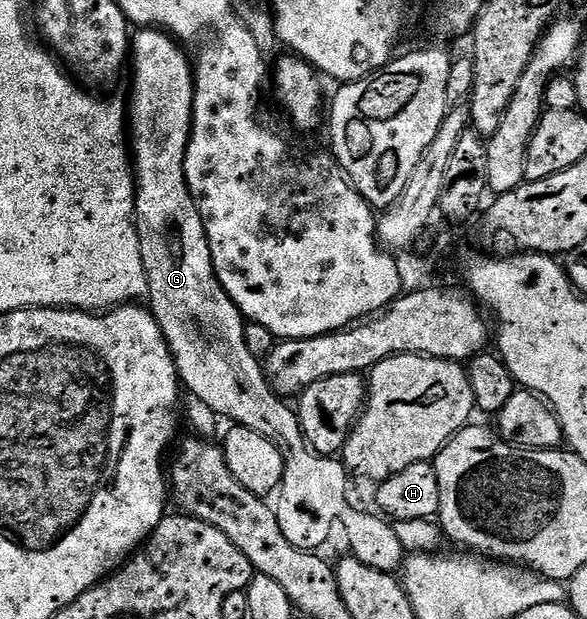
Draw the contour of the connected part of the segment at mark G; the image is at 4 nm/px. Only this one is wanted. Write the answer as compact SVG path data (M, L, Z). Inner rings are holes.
M144 27L137 33L140 34L137 37L135 34L130 41L132 102L129 100L126 105L126 121L130 126L130 160L134 166L136 182L136 230L144 274L148 280L146 301L170 347L180 384L191 396L202 399L202 403L206 403L206 407L215 416L217 413L220 417L229 417L229 422L250 431L258 431L258 435L266 435L266 439L270 439L270 443L278 447L284 457L284 474L280 480L280 488L274 494L274 508L278 523L287 532L294 547L308 552L321 550L329 541L336 520L340 517L351 556L375 570L395 574L403 568L406 550L396 536L393 524L375 512L372 514L358 509L343 511L344 504L348 501L348 469L343 460L335 456L322 457L308 448L304 432L300 429L297 410L293 406L291 409L289 402L272 389L272 384L264 373L261 358L254 356L247 347L245 317L216 278L210 243L206 239L206 227L188 190L184 170L186 147L192 134L192 108L196 90L193 62L189 54L187 57L180 50L181 42L164 30Z

